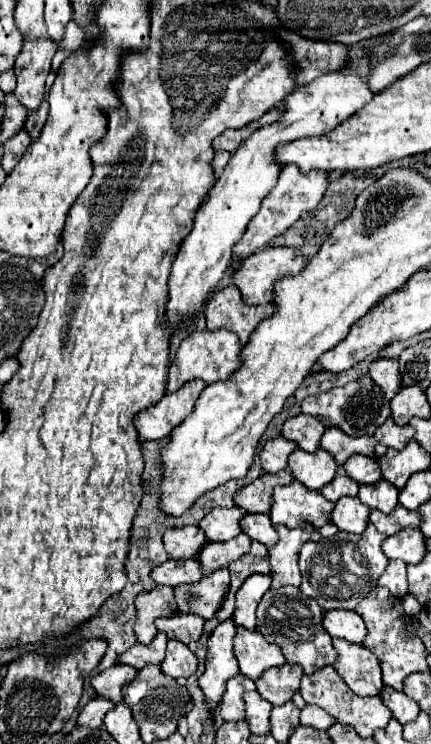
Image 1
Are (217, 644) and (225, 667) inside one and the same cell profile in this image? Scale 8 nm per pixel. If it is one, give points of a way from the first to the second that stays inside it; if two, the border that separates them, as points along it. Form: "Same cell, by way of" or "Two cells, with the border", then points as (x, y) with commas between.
Same cell, by way of (221, 656)

